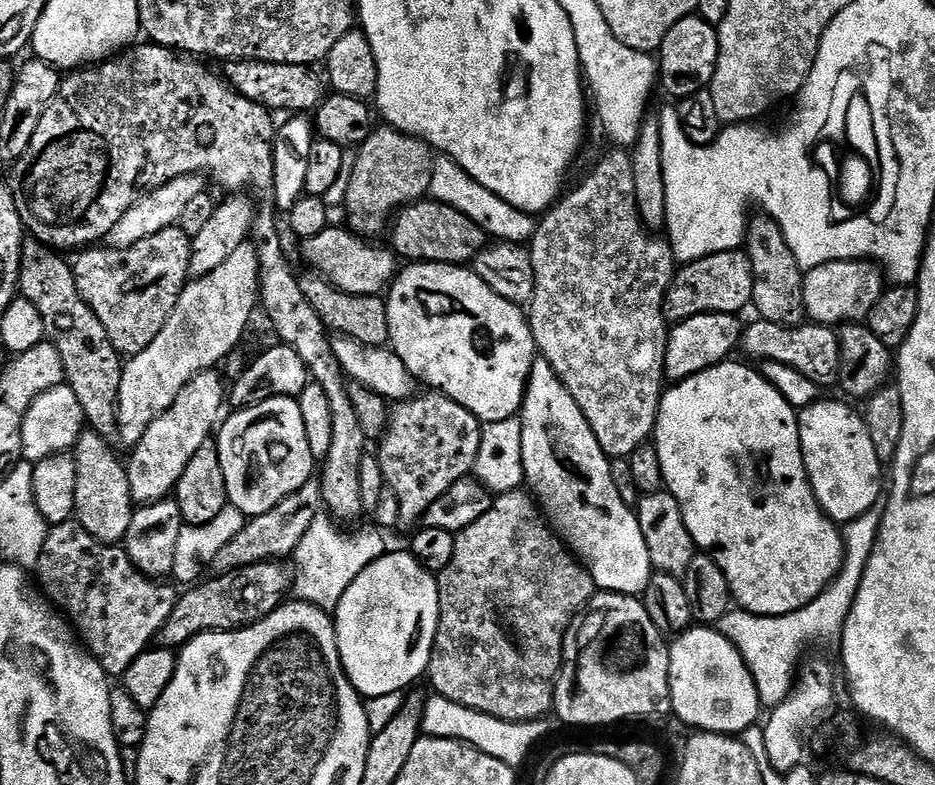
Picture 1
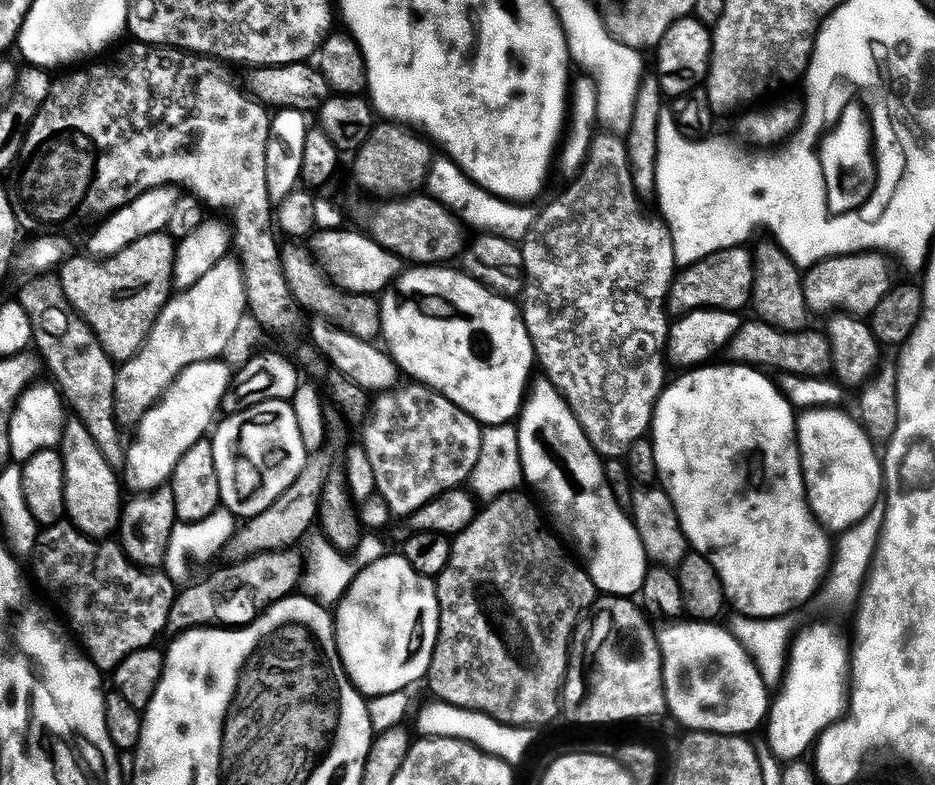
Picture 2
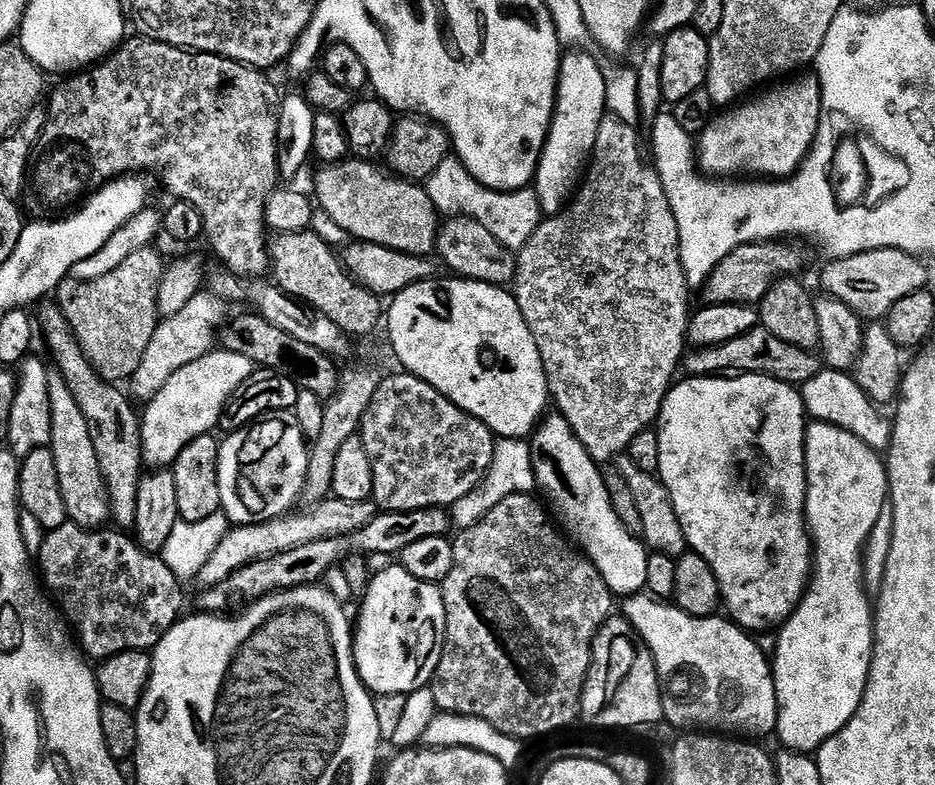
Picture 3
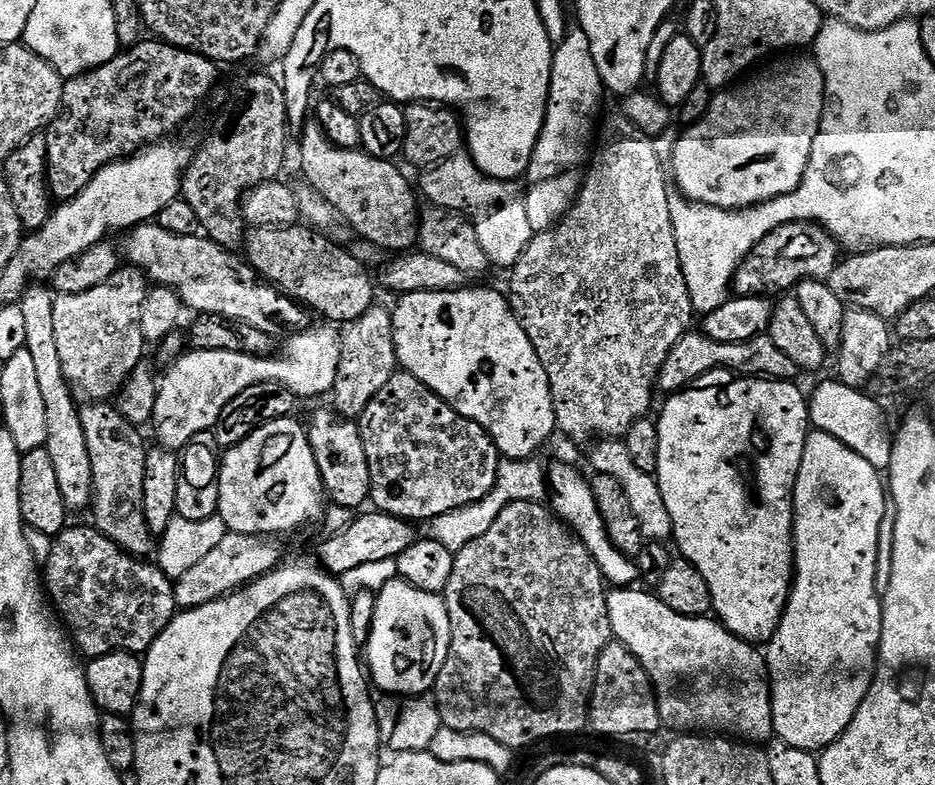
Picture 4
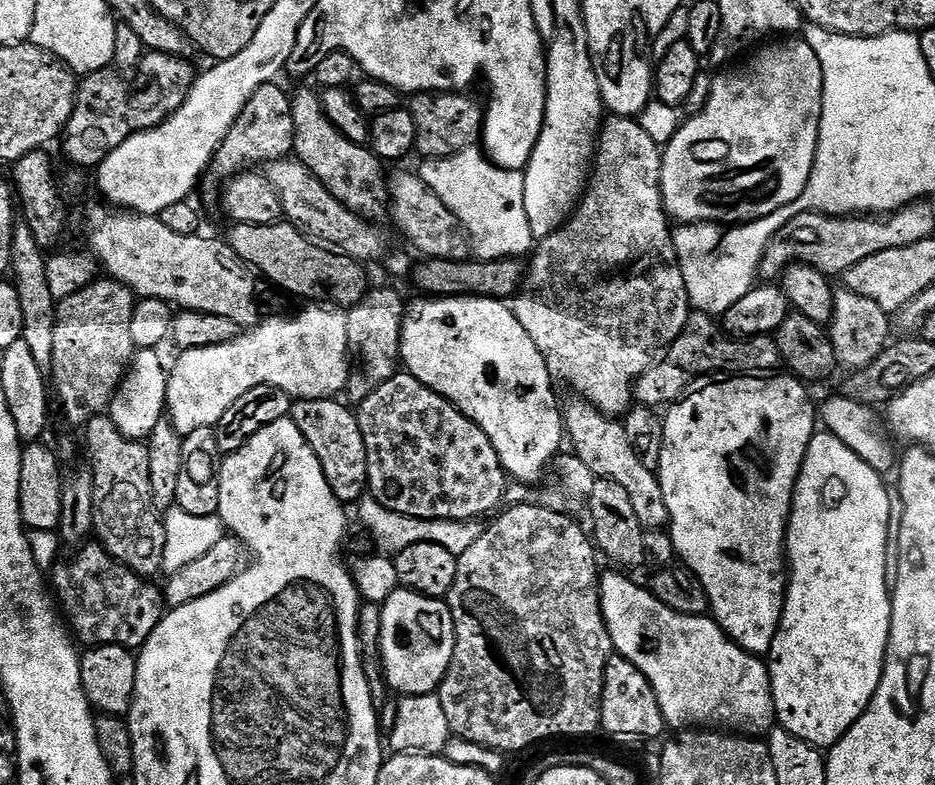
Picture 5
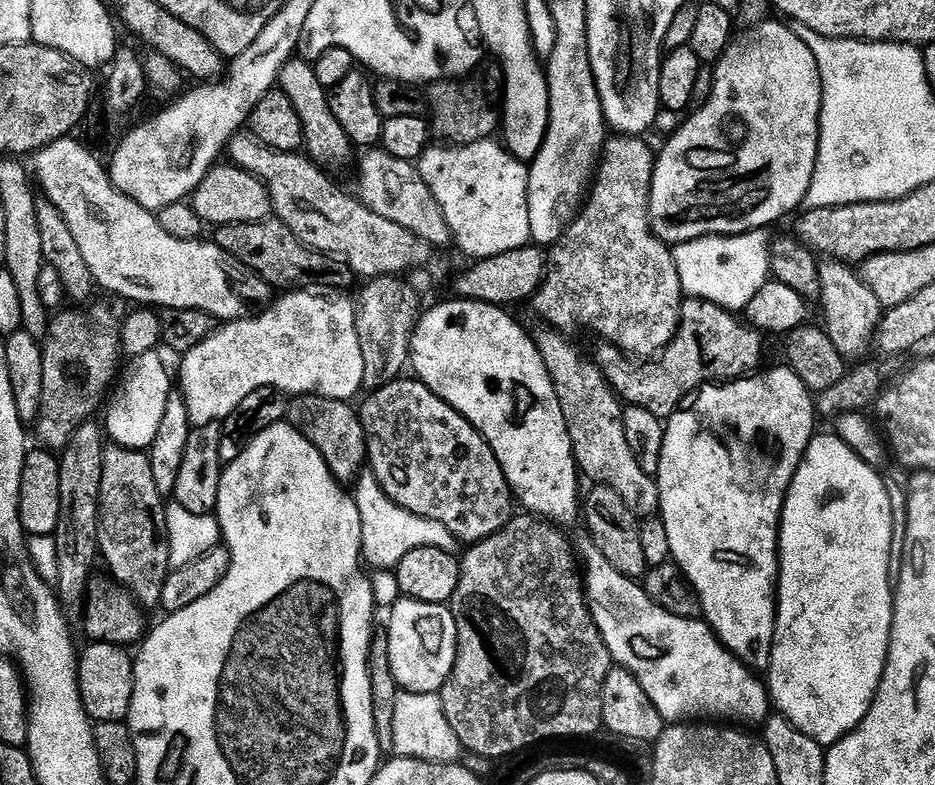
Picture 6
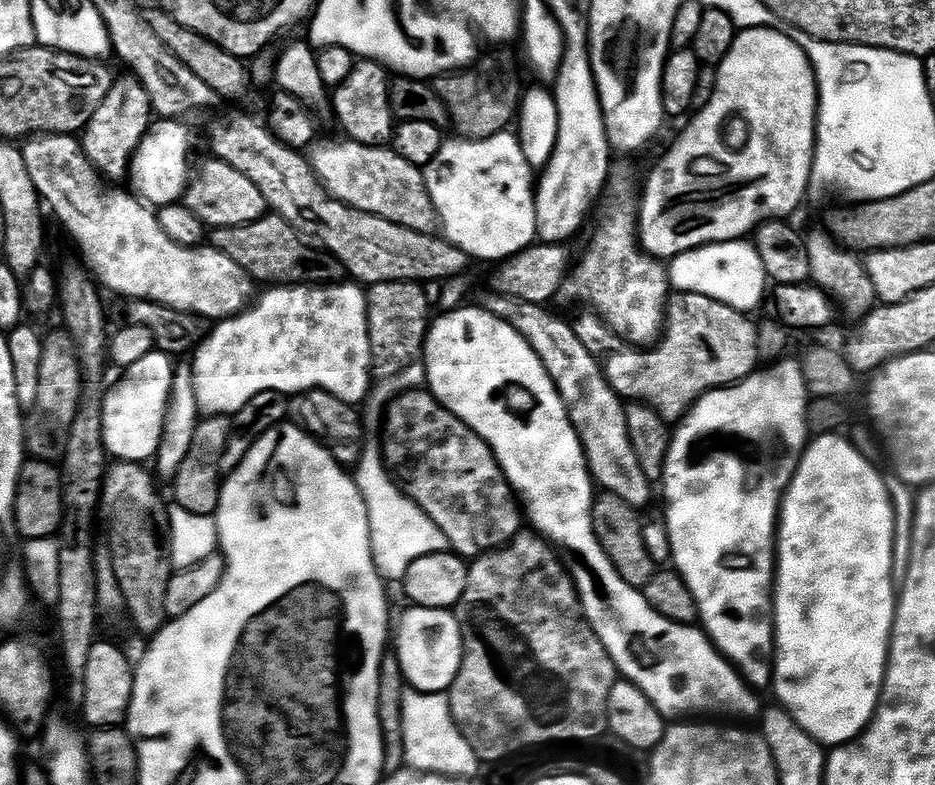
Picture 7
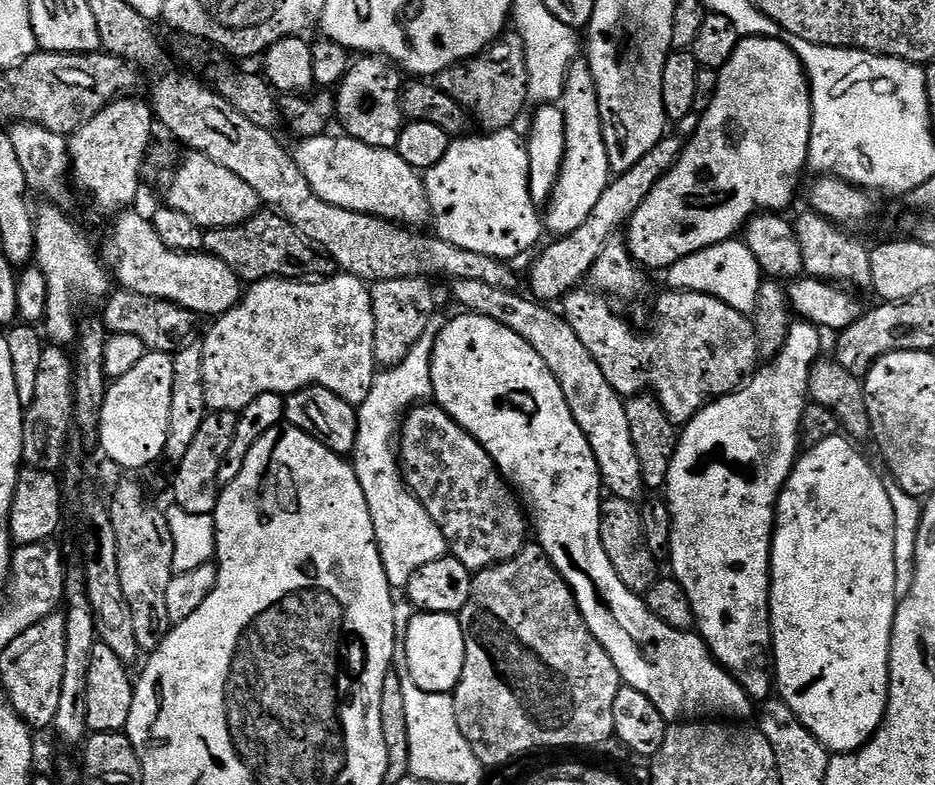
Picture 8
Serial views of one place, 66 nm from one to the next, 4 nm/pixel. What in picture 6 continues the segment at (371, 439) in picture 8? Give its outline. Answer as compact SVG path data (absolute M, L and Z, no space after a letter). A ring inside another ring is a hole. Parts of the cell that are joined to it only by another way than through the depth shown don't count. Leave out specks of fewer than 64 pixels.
M371 470L360 473L354 484L354 499L358 506L358 514L362 518L362 556L376 568L388 568L394 570L410 554L410 550L419 548L437 548L453 554L459 553L462 548L461 541L456 539L442 522L434 522L422 518L418 514L410 514L402 506L398 506L380 489L380 483L376 481L376 475Z

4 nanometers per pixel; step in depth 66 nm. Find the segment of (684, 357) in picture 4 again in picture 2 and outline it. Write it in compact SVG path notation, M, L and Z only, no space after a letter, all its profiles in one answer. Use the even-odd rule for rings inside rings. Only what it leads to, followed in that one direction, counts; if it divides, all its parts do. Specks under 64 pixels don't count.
M752 318L752 321L744 322L736 336L728 342L726 347L727 359L733 364L755 366L761 370L771 370L773 373L780 372L779 374L805 378L824 378L832 372L832 348L828 345L827 335L820 333L819 336L818 333L812 331L779 332L774 326L764 323L763 320Z

